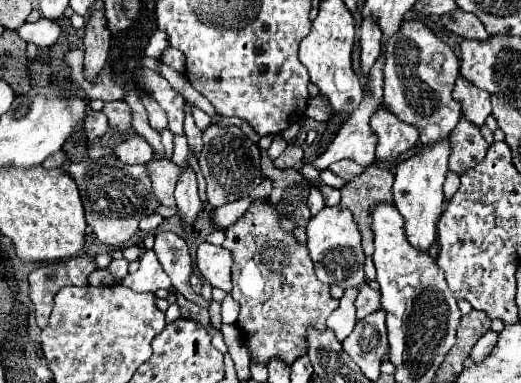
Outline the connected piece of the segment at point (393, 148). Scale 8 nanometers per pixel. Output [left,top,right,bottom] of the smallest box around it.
[371,108,419,170]

